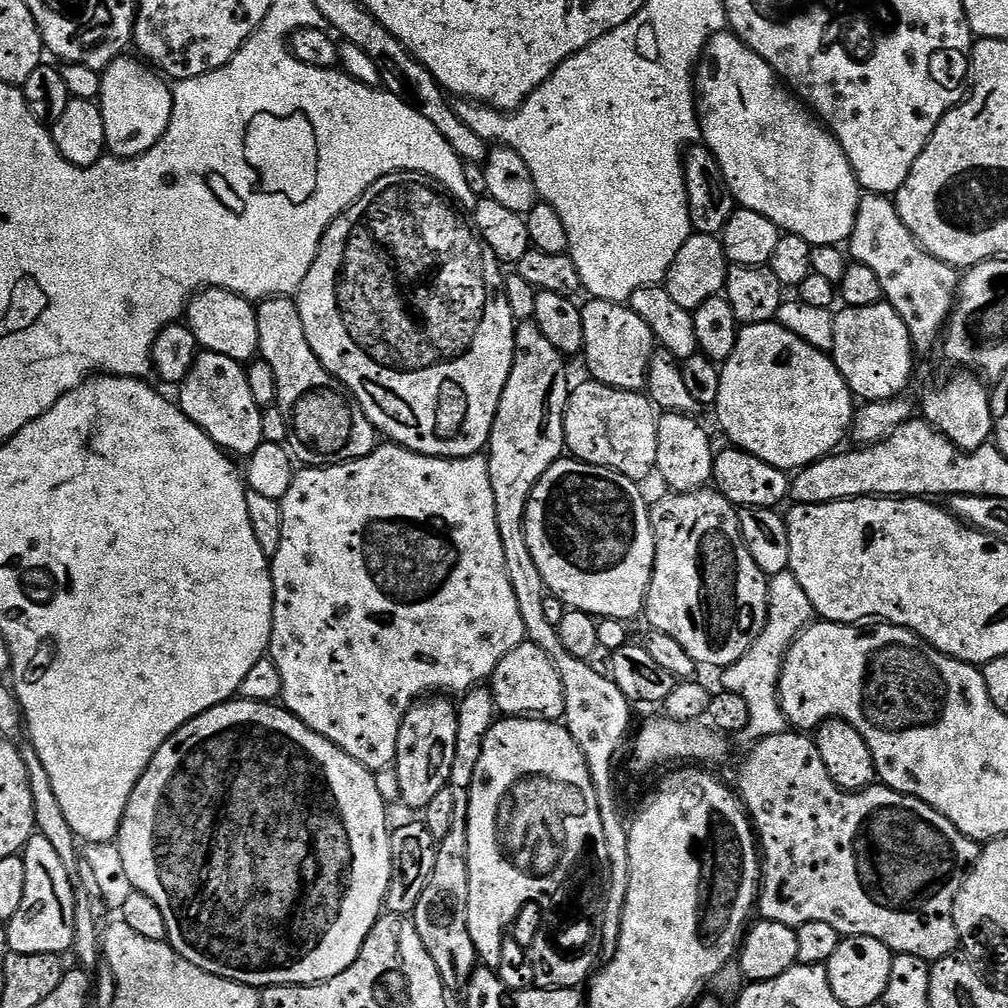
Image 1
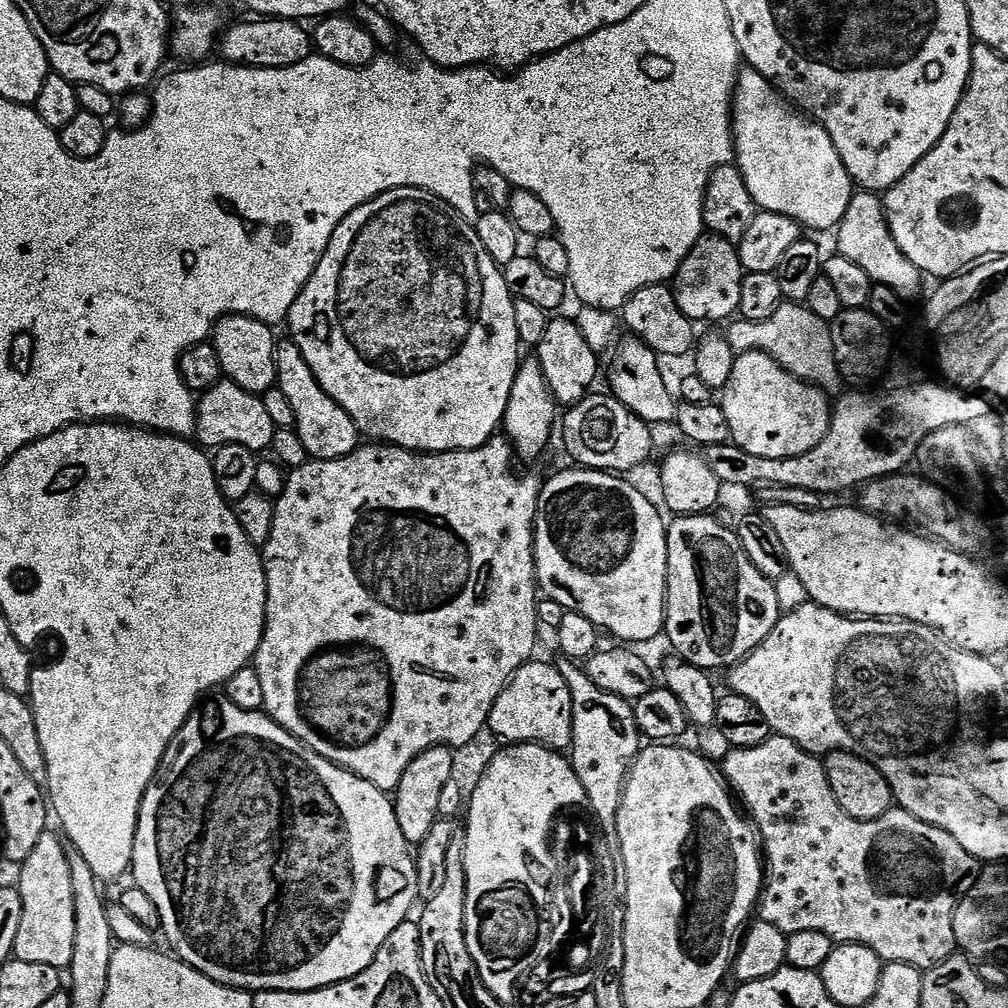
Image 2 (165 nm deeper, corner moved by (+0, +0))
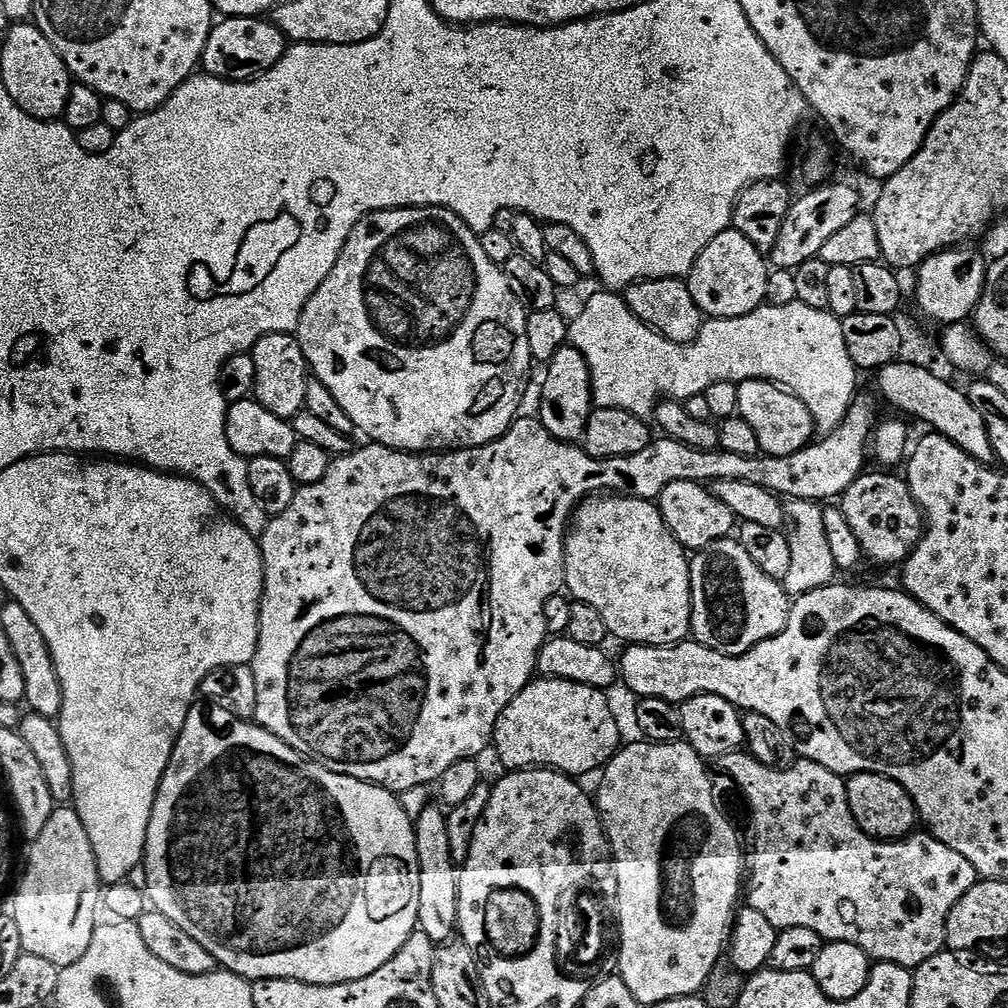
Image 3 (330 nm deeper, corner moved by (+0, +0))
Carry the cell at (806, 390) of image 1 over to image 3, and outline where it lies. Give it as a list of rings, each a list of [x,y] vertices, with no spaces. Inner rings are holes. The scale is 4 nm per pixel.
[[[741,380],[738,385],[738,415],[758,436],[765,456],[789,456],[813,443],[814,425],[810,410],[788,389],[770,380]]]

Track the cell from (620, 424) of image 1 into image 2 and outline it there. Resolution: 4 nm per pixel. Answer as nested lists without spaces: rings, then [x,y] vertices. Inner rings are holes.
[[[589,394],[577,404],[571,405],[568,412],[563,413],[562,428],[564,424],[564,444],[568,452],[573,456],[577,465],[586,468],[599,468],[601,472],[613,474],[628,474],[631,468],[640,468],[652,456],[652,432],[653,429],[645,420],[633,414],[621,400],[611,394],[596,396]]]

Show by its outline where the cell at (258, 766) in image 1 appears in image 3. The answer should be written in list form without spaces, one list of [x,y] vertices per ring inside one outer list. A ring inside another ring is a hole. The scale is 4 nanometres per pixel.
[[[197,702],[188,711],[182,734],[176,739],[170,762],[156,791],[142,861],[148,884],[147,899],[155,911],[165,915],[174,926],[180,927],[208,951],[223,971],[238,974],[243,980],[297,980],[307,984],[345,984],[361,980],[386,966],[386,962],[406,946],[420,922],[416,829],[413,817],[408,817],[407,810],[396,800],[399,800],[397,793],[387,792],[377,784],[368,784],[365,780],[322,767],[255,722],[238,720],[226,710],[214,708],[207,702]]]

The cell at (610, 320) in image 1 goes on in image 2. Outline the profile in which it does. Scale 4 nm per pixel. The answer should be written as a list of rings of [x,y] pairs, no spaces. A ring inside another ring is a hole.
[[[631,334],[622,336],[615,341],[610,352],[612,361],[608,364],[608,384],[612,387],[609,388],[611,395],[621,400],[633,414],[645,420],[649,426],[671,425],[676,419],[678,400],[674,392],[672,397],[672,392],[668,389],[663,374],[660,373],[661,361],[654,349],[646,342],[642,342],[639,337]]]

